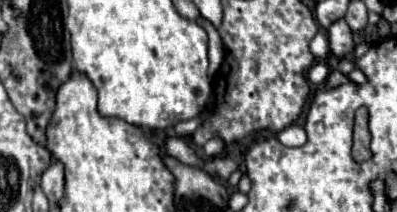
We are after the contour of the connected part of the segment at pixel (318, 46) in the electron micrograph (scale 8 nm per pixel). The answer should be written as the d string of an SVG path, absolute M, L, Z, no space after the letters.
M316 33L316 37L310 43L310 51L318 57L324 59L328 55L328 37L324 33Z

